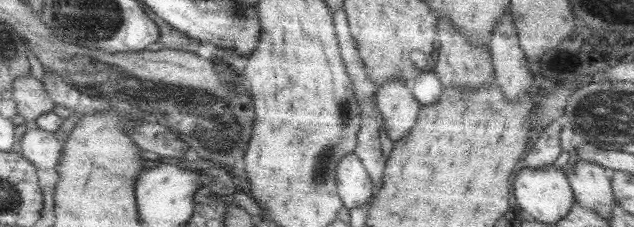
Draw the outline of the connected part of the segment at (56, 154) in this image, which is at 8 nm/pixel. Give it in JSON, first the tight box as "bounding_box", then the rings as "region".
{"bounding_box":[21,129,63,169],"region":[[[29,129],[21,137],[21,157],[25,157],[33,169],[57,169],[63,151],[63,141],[43,129]]]}

